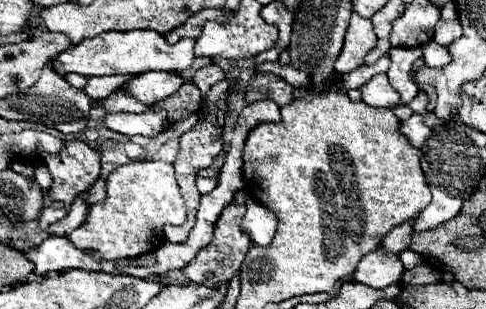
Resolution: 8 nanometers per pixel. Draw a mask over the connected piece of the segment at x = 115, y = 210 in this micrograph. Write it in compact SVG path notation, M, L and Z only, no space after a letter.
M132 161L110 173L106 179L108 195L104 203L90 207L90 219L74 229L68 237L78 249L96 249L104 259L120 259L120 257L138 257L148 251L154 251L164 243L162 227L166 223L182 225L186 221L186 207L180 197L178 183L174 179L174 167L164 161Z

